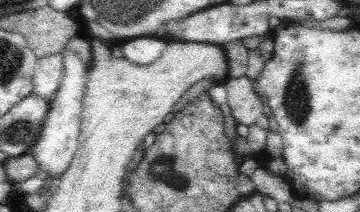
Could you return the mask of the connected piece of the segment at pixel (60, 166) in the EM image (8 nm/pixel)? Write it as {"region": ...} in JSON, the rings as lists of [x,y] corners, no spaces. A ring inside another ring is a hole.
{"region":[[[67,44],[63,47],[63,51],[59,51],[59,54],[63,54],[61,58],[63,58],[64,75],[53,99],[49,101],[49,111],[45,115],[40,134],[28,151],[38,163],[39,174],[42,174],[43,177],[49,175],[52,179],[61,177],[69,169],[69,165],[73,161],[73,155],[77,151],[83,88],[87,77],[89,77],[87,64],[73,50],[70,50]]]}

